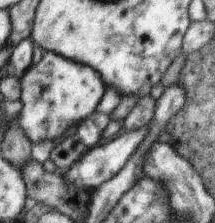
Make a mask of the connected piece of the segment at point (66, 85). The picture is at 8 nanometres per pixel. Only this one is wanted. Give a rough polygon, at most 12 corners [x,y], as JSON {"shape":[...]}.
{"shape":[[44,51],[19,80],[20,132],[54,141],[97,112],[89,65]]}

